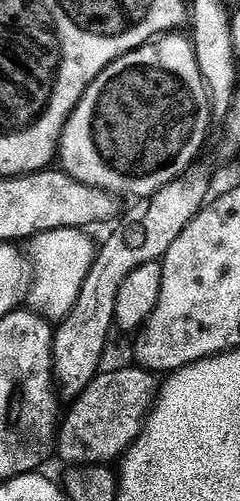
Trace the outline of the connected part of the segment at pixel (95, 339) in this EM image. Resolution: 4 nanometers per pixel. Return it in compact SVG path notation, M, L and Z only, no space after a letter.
M201 165L190 166L180 178L159 188L159 192L152 194L146 202L134 201L130 205L133 207L126 214L124 211L119 221L112 227L114 230L110 232L109 239L96 247L93 263L86 279L83 280L82 290L74 302L73 310L56 323L53 332L53 381L56 393L60 397L62 394L66 400L78 398L95 381L97 375L102 373L101 357L109 346L109 333L114 333L115 330L115 299L119 297L119 288L123 288L123 280L127 280L127 276L131 276L131 272L135 272L135 268L143 264L160 262L167 248L171 248L171 244L179 240L179 232L183 232L183 228L187 228L187 224L191 224L191 220L195 220L198 212L210 201L209 181L212 180L213 174L207 167Z

